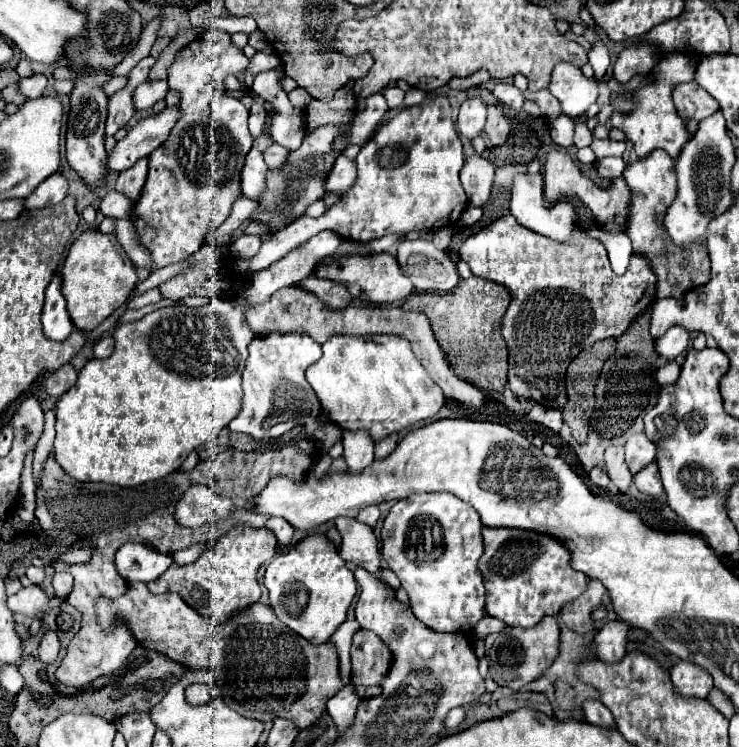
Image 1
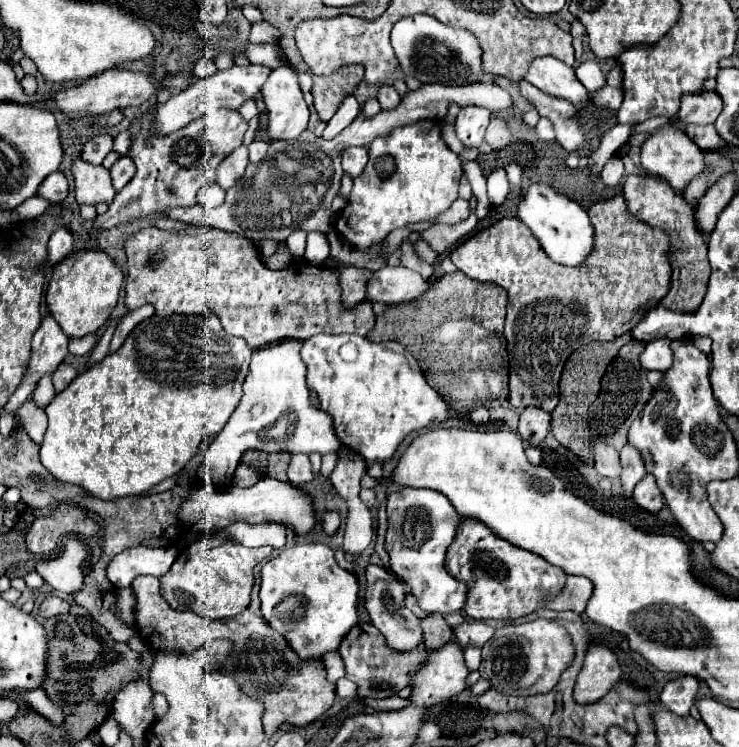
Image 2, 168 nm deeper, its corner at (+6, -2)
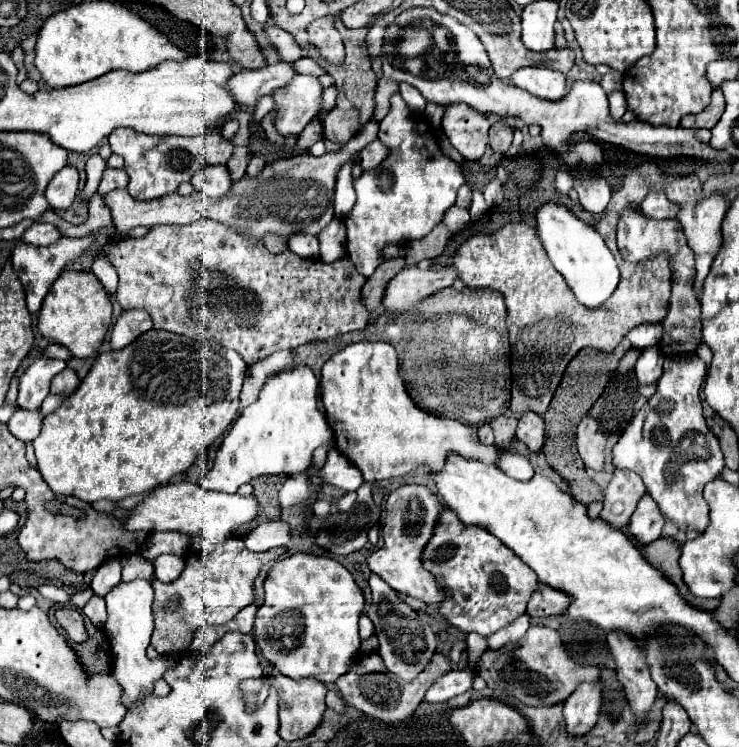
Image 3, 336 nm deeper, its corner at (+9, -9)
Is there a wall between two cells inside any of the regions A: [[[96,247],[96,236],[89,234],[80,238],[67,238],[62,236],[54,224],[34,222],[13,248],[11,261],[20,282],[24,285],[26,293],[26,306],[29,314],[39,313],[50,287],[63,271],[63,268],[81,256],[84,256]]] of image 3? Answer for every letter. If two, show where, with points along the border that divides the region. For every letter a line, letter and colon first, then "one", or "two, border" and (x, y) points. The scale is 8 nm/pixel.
A: two, border (63, 237), (46, 245), (33, 245), (21, 240), (19, 241)

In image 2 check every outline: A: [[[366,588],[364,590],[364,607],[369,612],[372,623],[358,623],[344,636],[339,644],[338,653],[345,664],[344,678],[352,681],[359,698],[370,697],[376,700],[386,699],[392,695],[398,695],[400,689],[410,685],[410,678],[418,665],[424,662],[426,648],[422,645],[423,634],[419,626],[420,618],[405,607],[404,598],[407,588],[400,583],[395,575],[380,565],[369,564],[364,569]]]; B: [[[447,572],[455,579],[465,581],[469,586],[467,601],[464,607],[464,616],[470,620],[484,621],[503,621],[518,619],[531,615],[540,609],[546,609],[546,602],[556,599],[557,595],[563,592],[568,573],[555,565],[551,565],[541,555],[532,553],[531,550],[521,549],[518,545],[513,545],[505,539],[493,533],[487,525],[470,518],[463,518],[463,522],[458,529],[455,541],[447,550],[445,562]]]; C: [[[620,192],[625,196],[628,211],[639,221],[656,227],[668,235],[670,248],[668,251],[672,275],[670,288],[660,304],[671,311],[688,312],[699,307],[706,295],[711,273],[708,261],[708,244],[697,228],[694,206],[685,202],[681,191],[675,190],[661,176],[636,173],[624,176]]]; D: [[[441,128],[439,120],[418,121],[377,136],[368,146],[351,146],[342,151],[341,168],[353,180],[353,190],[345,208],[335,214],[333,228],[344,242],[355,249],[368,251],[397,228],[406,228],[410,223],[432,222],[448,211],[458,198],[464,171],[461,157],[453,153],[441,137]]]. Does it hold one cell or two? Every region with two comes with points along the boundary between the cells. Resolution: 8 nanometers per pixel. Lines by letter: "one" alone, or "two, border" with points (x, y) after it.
A: two, border (372, 623), (392, 648), (409, 650), (417, 645), (421, 645)
B: one
C: one
D: two, border (368, 146), (366, 163), (360, 173), (352, 179)

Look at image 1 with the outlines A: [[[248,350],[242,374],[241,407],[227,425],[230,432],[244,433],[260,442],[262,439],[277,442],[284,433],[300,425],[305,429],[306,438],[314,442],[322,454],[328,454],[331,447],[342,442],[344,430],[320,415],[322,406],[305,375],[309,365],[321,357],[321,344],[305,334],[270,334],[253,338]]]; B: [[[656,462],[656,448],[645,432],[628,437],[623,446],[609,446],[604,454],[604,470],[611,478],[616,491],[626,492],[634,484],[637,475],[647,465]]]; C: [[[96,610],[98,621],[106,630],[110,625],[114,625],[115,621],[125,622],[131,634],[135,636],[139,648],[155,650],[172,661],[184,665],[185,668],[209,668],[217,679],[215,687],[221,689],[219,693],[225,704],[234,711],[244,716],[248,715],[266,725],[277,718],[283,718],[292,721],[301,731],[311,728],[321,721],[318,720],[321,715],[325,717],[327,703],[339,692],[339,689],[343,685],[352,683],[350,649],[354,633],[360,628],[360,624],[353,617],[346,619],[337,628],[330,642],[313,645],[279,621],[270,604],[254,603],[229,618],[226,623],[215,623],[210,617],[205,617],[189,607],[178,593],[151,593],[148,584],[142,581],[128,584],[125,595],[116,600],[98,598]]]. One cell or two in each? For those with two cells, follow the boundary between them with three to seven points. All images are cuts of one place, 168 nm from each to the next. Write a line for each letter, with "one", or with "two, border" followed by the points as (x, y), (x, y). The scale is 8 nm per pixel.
A: one
B: two, border (624, 447), (623, 452), (626, 465), (633, 475)
C: two, border (329, 642), (334, 646), (338, 656), (338, 674), (344, 684)

